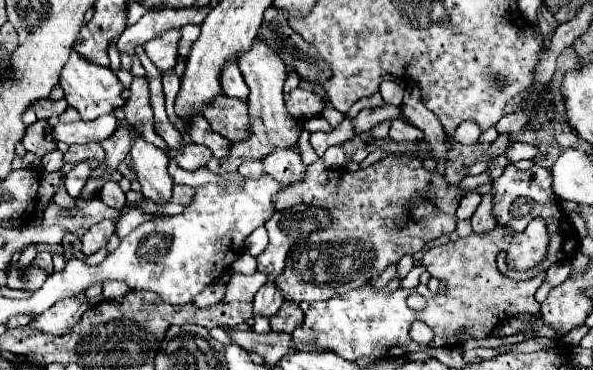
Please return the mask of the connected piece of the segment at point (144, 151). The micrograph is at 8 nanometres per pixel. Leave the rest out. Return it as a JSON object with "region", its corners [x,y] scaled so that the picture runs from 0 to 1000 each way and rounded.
{"region":[[[239,365],[223,376],[223,457],[233,473],[239,500],[239,527],[260,538],[263,549],[277,549],[287,538],[287,511],[293,505],[290,478],[283,473],[283,424],[273,403],[246,381]]]}

